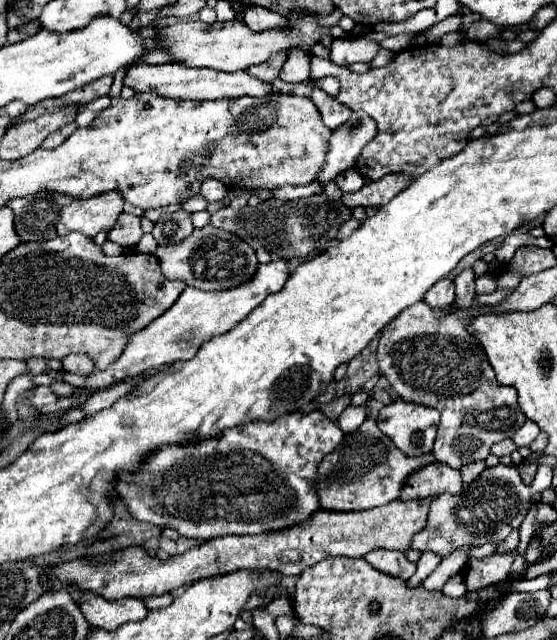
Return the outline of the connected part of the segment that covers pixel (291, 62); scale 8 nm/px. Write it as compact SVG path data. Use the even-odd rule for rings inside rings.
M291 49L279 77L287 83L301 83L311 75L311 53L303 49Z

